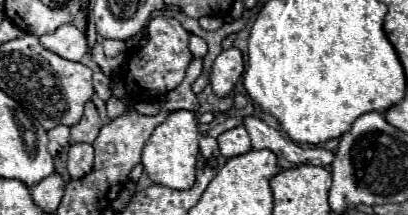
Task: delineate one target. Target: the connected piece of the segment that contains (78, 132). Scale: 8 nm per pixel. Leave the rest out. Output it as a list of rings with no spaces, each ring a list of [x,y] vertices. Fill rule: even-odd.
[[[89,101],[85,105],[85,113],[81,117],[81,121],[71,127],[71,139],[69,143],[75,145],[75,143],[93,143],[95,137],[99,135],[99,129],[101,129],[101,119],[99,119],[99,113],[95,109],[95,105]]]

